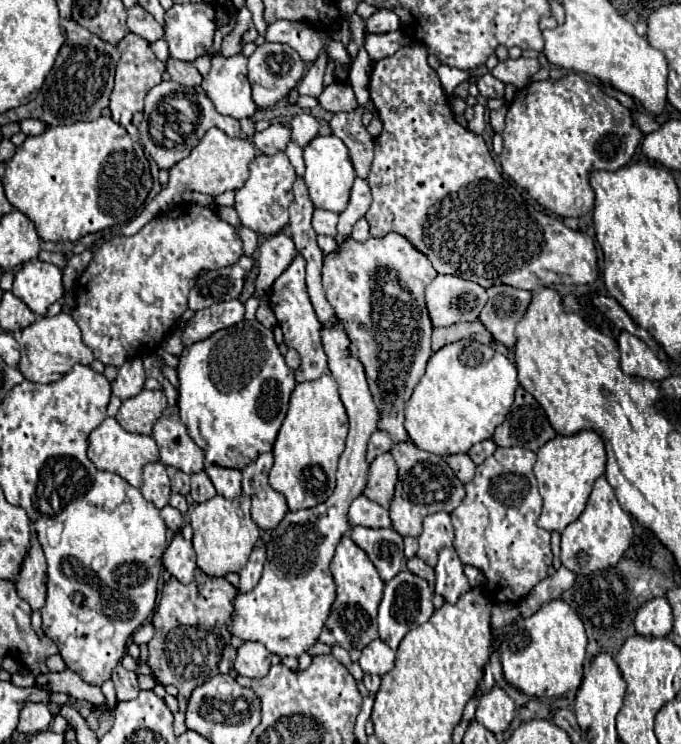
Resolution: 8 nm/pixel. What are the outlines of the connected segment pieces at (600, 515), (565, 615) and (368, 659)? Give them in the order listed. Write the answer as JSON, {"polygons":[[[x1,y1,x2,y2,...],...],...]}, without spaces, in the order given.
{"polygons":[[[604,477,596,479,582,515,562,533,562,565,574,573,594,573,616,565,630,547,634,531,632,519,622,511,612,487]],[[562,599,542,605,532,617,506,627,500,643,500,661,506,681,522,693,538,699,558,699,578,689,584,675,586,631,572,607]],[[376,639,368,647,364,647,358,663,364,673,384,675,394,667,394,651,384,641]]]}

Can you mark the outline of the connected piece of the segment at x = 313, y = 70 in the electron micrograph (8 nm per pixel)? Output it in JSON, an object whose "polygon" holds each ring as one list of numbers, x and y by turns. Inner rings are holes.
{"polygon":[[322,49,318,59,312,63,312,67,308,69,308,73,302,77,302,81,298,83,298,91,300,95,312,95,312,97,318,97,324,89,322,85,322,79,324,79,324,71,326,71,326,63,328,63,328,55,326,51]]}

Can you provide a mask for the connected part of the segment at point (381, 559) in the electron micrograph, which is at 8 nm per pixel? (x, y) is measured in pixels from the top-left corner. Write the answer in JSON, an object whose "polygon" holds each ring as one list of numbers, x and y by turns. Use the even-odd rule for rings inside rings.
{"polygon":[[352,527,350,539,370,557,384,581,390,581,402,569,404,543,394,529]]}

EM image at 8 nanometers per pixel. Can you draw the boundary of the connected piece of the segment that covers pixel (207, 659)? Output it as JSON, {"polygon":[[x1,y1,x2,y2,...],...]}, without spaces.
{"polygon":[[196,569,190,585,172,579,172,583,166,583,162,589,160,603,152,617,156,633,148,643,150,655,146,661,162,685,174,685,178,689,182,713,186,711,186,703,194,687,202,685,214,675,228,673,234,665,236,649,230,645,228,625,232,621,232,601,236,595,236,587,232,587,224,577,212,579,200,569]]}

